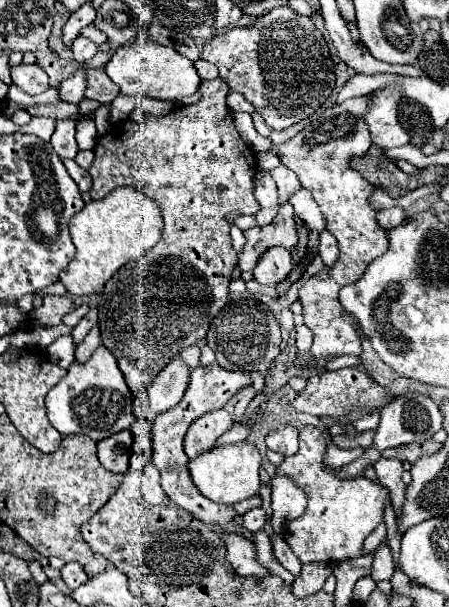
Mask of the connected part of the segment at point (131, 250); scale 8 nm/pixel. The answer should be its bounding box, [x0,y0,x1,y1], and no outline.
[60,185,162,295]

